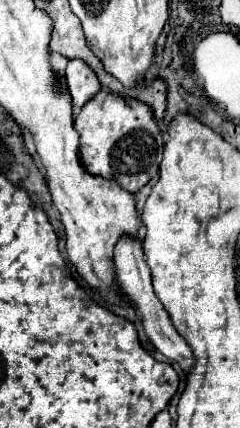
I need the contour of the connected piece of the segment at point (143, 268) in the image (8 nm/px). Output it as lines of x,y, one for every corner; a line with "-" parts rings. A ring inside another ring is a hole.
120,236
120,240
116,242
116,248
114,248
114,266
116,266
116,278
118,278
118,284
120,288
124,290
124,294
134,302
134,306
140,310
142,314
142,324
144,324
144,330
146,330
146,336
152,340
152,344
170,360
176,360
184,372
188,372
188,368
194,364
194,358
192,358
192,352
190,348
186,346
186,342
178,336
178,332
174,330
172,322
170,322
170,316
168,312
164,310
164,306
160,304
160,300
156,298
154,290
152,290
152,280
150,280
150,268
146,264
146,258
144,258
144,248
142,248
142,242
138,236

